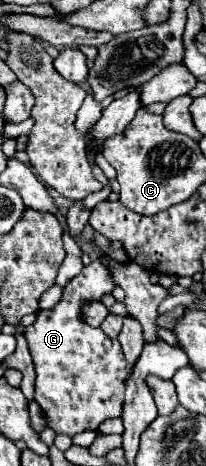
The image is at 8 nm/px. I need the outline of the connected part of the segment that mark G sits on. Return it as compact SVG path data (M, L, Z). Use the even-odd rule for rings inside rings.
M94 260L70 280L52 310L40 310L36 322L24 328L36 370L34 400L44 410L46 426L56 434L74 436L84 430L98 430L104 420L122 414L124 380L128 376L124 352L118 340L108 338L100 328L88 326L82 318L84 304L102 300L114 288L112 270L102 260Z

